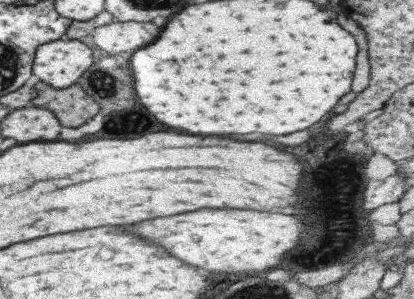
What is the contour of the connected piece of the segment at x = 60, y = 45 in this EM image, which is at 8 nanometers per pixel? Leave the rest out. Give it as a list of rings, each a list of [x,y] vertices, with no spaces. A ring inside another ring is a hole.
[[[61,38],[35,49],[32,74],[53,88],[64,89],[76,82],[92,60],[91,48],[82,40]]]

